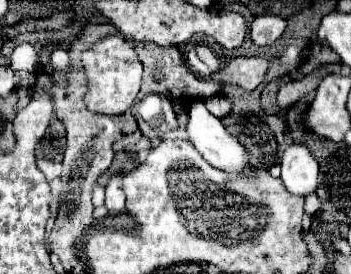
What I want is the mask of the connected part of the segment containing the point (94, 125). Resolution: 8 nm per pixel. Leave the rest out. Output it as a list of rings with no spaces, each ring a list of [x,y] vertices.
[[[89,25],[71,45],[69,55],[71,55],[71,73],[67,77],[66,87],[60,87],[53,82],[51,95],[55,101],[55,111],[57,117],[63,121],[67,129],[67,145],[65,145],[65,159],[63,163],[111,163],[113,161],[113,143],[125,135],[131,135],[137,131],[137,121],[133,117],[131,109],[128,109],[119,117],[119,115],[103,115],[103,113],[93,113],[85,107],[83,95],[87,89],[86,77],[81,69],[81,53],[85,49],[91,49],[95,43],[99,43],[103,37],[117,33],[115,27],[111,25]]]

